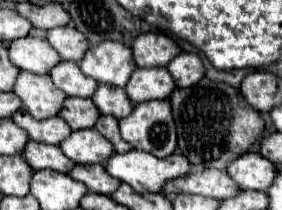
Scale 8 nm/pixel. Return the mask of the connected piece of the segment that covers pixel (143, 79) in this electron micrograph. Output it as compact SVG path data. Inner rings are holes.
M137 68L125 90L135 104L165 100L175 90L175 80L167 68Z

